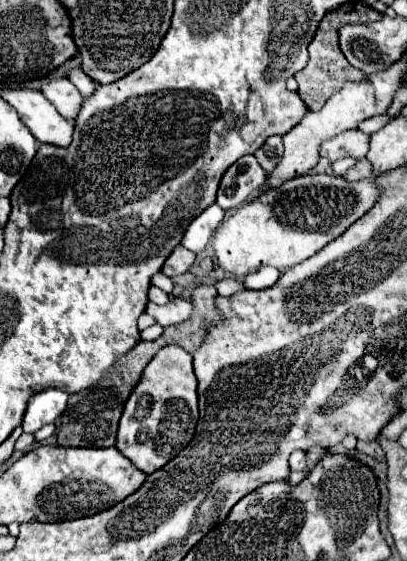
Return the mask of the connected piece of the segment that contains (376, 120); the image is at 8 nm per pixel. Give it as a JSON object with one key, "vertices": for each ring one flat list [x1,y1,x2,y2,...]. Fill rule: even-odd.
{"vertices":[[386,114,378,115,370,119,366,119,361,122,358,128,364,133,371,135,372,133,380,130,384,125,386,125,391,120]]}

